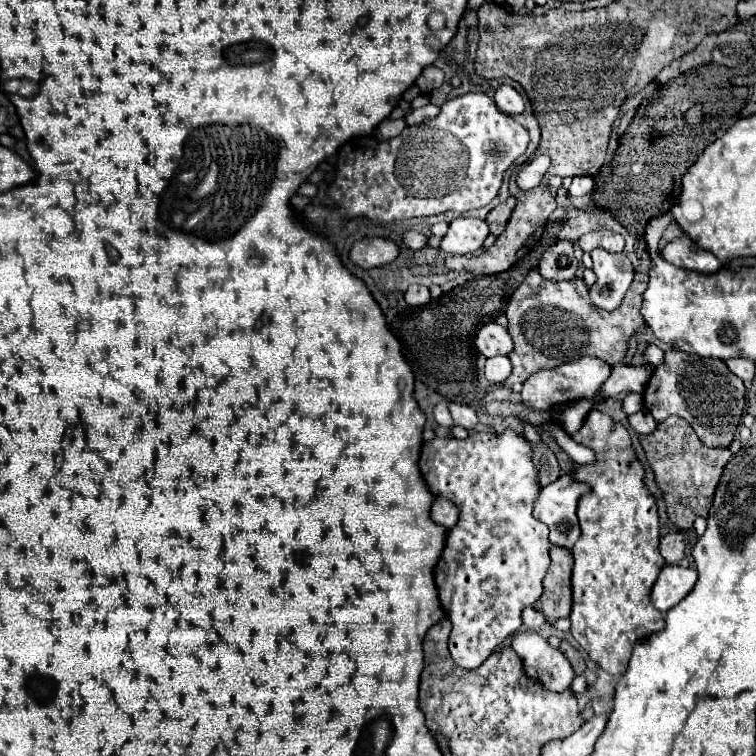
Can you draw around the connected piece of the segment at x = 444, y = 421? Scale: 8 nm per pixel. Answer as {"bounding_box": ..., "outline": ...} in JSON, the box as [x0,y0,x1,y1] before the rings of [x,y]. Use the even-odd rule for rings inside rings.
{"bounding_box":[435,403,455,429],"outline":[[[439,403],[439,405],[435,407],[435,419],[437,419],[439,425],[449,427],[449,429],[455,425],[453,419],[451,419],[451,413],[449,413],[449,409],[447,409],[447,403]]]}

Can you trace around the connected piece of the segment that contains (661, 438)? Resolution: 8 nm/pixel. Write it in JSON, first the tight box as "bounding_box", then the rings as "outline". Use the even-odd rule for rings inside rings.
{"bounding_box":[639,415,733,531],"outline":[[[675,415],[659,423],[653,433],[639,435],[639,439],[647,453],[647,461],[655,471],[657,485],[665,495],[669,519],[683,531],[693,529],[697,517],[707,517],[717,483],[733,453],[729,449],[711,449],[703,445],[691,425]]]}

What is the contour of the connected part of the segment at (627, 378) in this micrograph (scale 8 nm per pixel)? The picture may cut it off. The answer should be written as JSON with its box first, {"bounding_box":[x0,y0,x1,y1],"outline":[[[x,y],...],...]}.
{"bounding_box":[601,365,651,399],"outline":[[[615,365],[611,371],[611,377],[605,381],[601,395],[605,399],[617,397],[619,393],[643,393],[647,381],[649,381],[651,369],[639,365],[639,367],[631,367],[631,365]]]}

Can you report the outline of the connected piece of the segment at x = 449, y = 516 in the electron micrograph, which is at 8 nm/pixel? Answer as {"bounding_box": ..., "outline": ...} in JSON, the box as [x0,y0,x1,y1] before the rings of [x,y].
{"bounding_box":[431,497,459,529],"outline":[[[439,497],[431,507],[431,517],[435,523],[451,529],[459,521],[459,509],[455,507],[455,503]]]}

